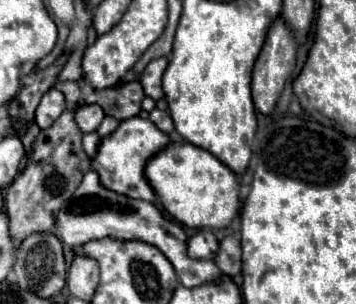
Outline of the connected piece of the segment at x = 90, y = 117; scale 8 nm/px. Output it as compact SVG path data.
M79 103L75 107L75 123L79 125L79 129L83 133L87 131L97 131L99 123L103 121L105 113L99 105L93 105L93 103Z

